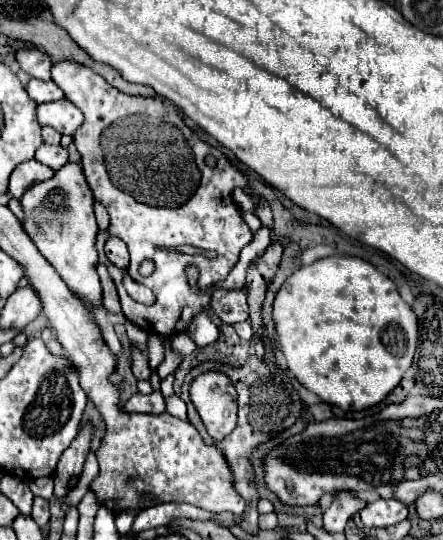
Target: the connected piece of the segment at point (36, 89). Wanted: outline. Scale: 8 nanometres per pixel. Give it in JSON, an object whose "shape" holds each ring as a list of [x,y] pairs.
{"shape":[[[32,78],[32,80],[28,82],[26,90],[28,90],[28,94],[30,94],[38,104],[42,104],[42,102],[54,102],[54,100],[64,98],[64,92],[62,92],[60,86],[58,86],[56,82],[52,82],[52,80],[50,80],[50,82],[42,82],[42,80]]]}

